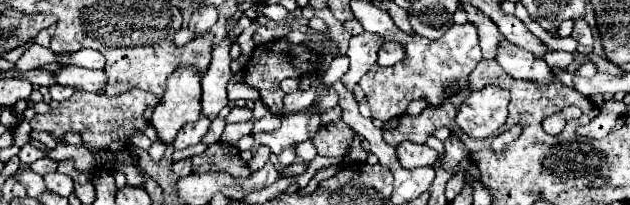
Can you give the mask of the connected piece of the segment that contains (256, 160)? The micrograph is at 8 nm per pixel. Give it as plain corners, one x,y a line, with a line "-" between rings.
259,146
259,150
255,152
253,160
249,162
249,170
251,170
251,172
259,170
259,168
261,168
265,162
269,162
269,156
271,156
271,150
269,150
269,146

